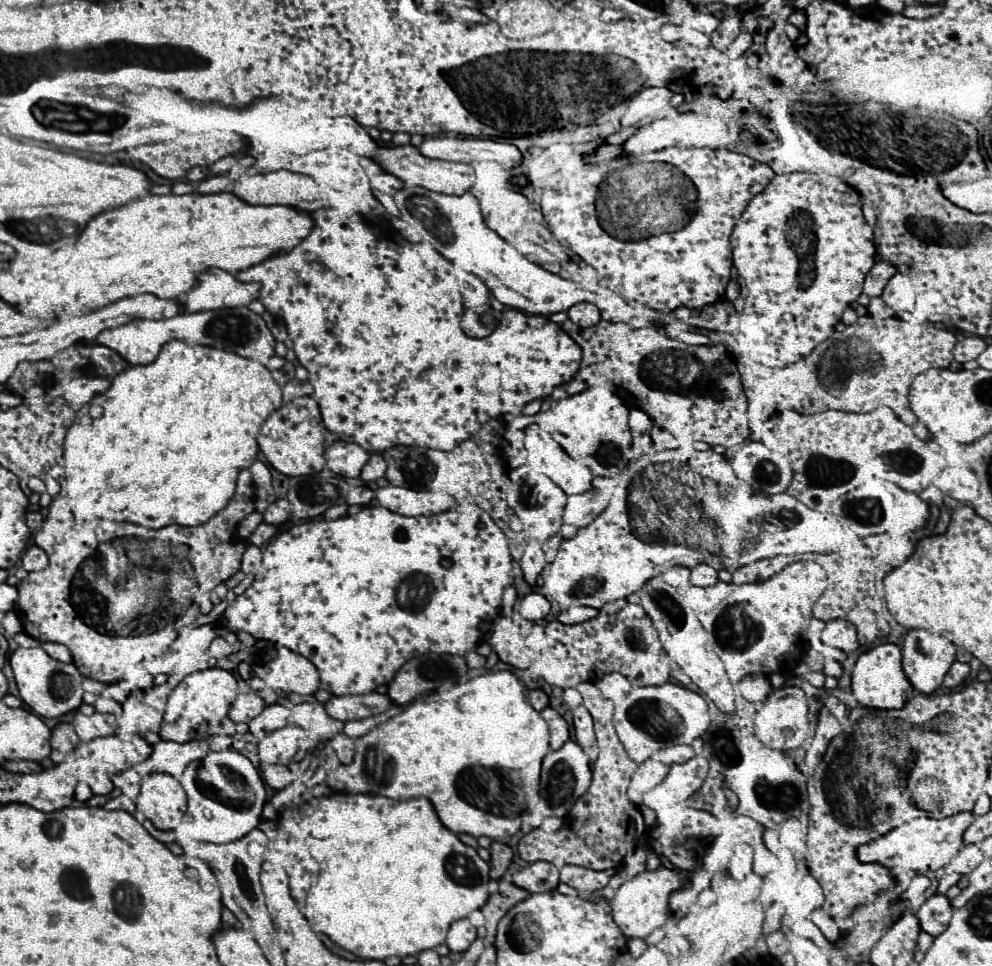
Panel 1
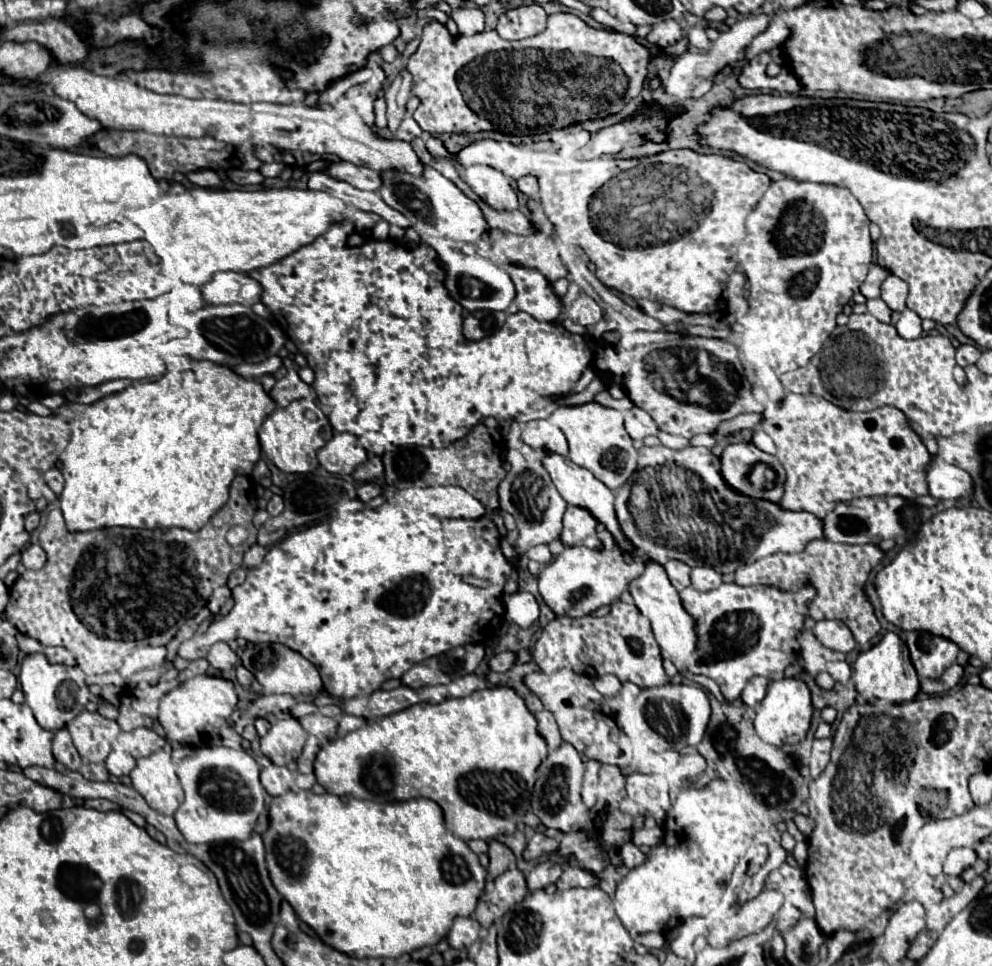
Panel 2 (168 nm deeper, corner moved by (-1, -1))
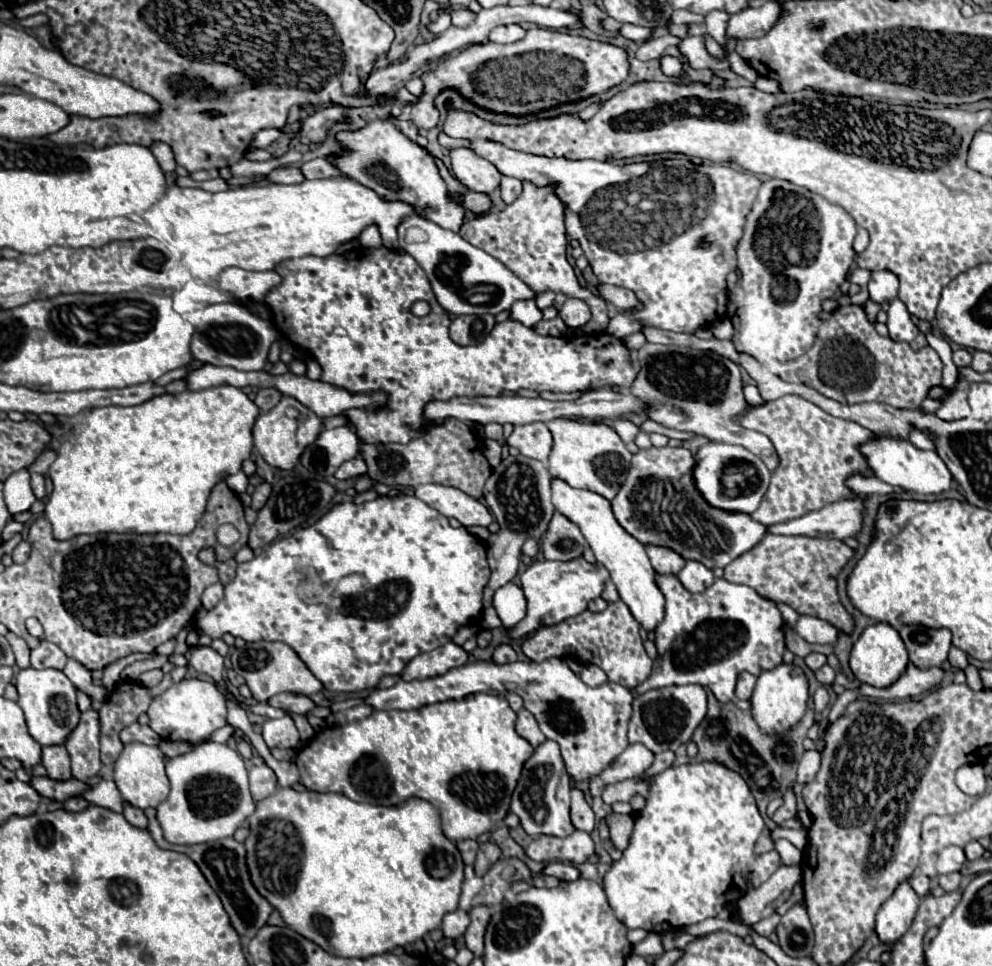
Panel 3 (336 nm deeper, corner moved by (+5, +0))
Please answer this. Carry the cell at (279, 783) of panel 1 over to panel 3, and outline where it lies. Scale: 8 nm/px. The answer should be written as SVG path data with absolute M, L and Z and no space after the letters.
M265 763L253 765L249 769L249 785L251 785L253 799L261 801L261 799L265 799L277 791L277 777Z

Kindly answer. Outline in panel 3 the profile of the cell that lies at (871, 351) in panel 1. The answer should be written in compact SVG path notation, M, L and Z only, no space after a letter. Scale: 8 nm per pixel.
M859 305L837 307L831 313L831 317L821 323L817 339L813 343L817 347L811 347L809 353L805 353L803 359L799 359L807 365L803 367L799 365L799 369L795 371L777 369L777 375L783 375L785 379L797 379L797 381L803 379L809 387L815 387L819 393L833 397L841 403L851 405L851 403L879 401L899 409L919 409L921 401L927 397L929 387L941 385L939 377L941 377L943 363L931 347L913 351L905 341L893 341L891 337L881 337L875 331L875 323L869 321L865 309Z

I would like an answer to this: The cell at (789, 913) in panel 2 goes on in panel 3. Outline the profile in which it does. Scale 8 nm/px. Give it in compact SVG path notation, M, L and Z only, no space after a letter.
M773 913L771 917L767 917L767 919L761 919L759 923L755 923L755 925L751 925L751 929L755 931L755 933L759 933L759 935L763 935L763 937L769 937L773 931L775 931L775 927L777 927L777 923L779 923L779 915L777 913Z

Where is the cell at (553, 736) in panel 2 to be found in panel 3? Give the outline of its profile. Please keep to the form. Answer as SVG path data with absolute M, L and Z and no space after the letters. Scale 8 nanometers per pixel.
M521 709L521 711L517 711L517 723L515 723L515 731L523 737L523 739L527 739L533 747L537 747L537 745L541 745L543 741L545 741L545 735L539 731L539 727L537 727L537 721L535 721L535 717L527 711L527 709Z

